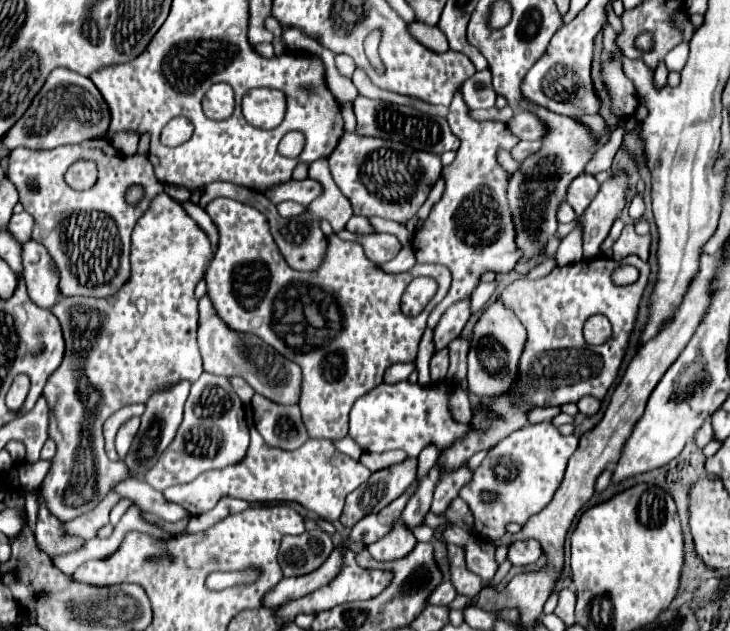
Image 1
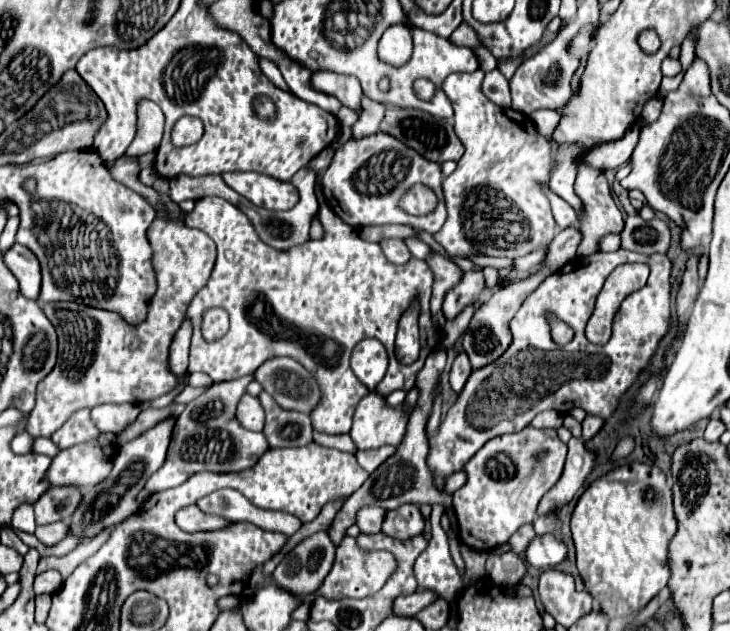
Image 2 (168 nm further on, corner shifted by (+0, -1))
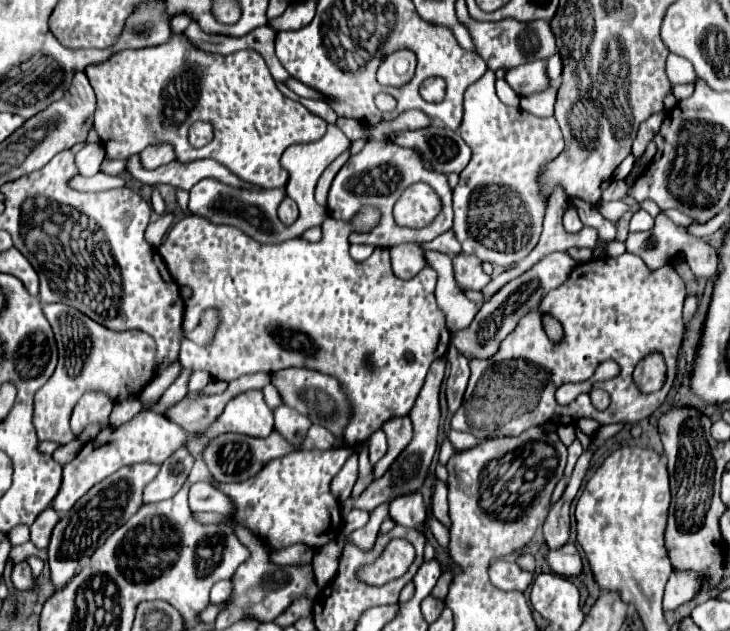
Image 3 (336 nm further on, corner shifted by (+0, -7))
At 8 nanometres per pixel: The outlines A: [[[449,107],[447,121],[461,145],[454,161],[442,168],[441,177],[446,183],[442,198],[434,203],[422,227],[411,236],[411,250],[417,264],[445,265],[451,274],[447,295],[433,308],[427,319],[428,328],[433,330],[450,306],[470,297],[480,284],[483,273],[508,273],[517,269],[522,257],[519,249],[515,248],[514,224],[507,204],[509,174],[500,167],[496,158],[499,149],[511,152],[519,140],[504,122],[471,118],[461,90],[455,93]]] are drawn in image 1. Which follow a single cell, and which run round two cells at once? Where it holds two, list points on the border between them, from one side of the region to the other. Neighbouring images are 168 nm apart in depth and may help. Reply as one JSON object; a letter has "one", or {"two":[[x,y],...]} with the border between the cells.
{"A":"one"}

